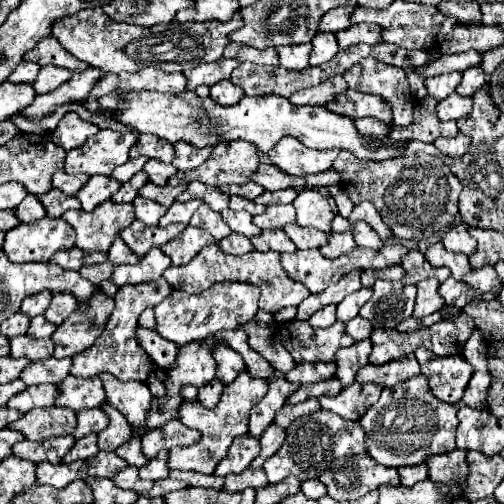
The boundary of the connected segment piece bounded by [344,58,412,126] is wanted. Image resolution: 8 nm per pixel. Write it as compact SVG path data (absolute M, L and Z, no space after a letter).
M366 58L344 72L344 80L352 90L380 96L390 104L396 126L412 124L412 96L406 72L398 66L384 64L376 58Z

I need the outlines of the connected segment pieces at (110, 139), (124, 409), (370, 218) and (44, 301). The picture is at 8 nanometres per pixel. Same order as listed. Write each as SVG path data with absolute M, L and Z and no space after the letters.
M110 128L90 136L80 148L66 154L64 172L84 172L88 176L110 176L116 166L122 166L130 156L130 148L138 140L138 132L114 132Z
M100 376L106 390L106 402L124 414L130 428L146 428L146 414L152 394L144 382L120 382L114 376Z
M362 202L362 204L358 204L358 206L354 206L354 210L352 210L352 214L348 216L348 222L350 224L354 224L354 222L358 222L358 220L364 220L364 222L368 222L376 232L378 232L378 236L382 238L382 240L388 240L390 236L392 236L392 232L390 232L390 228L382 222L382 218L380 218L380 214L376 212L376 208L370 204L370 202Z
M42 290L38 294L32 294L32 296L28 296L22 302L22 312L26 316L30 316L30 318L34 318L38 314L44 314L46 308L48 308L48 304L50 304L50 298L52 298L52 294L48 290Z

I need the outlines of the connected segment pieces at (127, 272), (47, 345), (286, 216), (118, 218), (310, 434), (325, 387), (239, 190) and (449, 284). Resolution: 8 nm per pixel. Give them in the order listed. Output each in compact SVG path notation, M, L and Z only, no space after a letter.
M152 248L144 260L140 260L134 266L118 266L112 274L112 280L120 284L140 284L146 280L158 280L158 276L164 274L164 270L170 266L170 258L160 250Z
M16 336L10 340L10 356L12 358L30 358L32 362L38 362L38 360L44 360L48 356L52 356L54 352L54 342L52 338L42 338L42 340L36 340L36 338L30 338L30 336Z
M286 204L286 206L268 206L264 214L254 216L254 224L260 230L276 230L276 228L284 228L286 224L294 224L294 206Z
M100 204L92 212L68 210L62 216L76 230L76 246L86 252L108 252L116 232L134 222L132 204Z
M318 410L314 414L296 418L286 428L284 444L272 458L268 458L268 462L264 464L264 470L266 470L270 484L282 482L288 476L296 476L304 482L304 480L318 478L320 472L332 468L334 460L344 458L344 456L362 454L362 452L366 452L366 436L358 420L344 420L334 412Z
M328 378L328 380L320 380L318 384L304 384L300 386L298 392L294 392L286 404L298 404L298 402L304 402L306 398L314 396L314 398L320 398L320 396L336 396L338 392L342 390L340 386L340 380L338 378Z
M252 180L248 184L244 184L244 186L224 186L220 190L224 194L236 194L236 196L244 196L248 200L254 200L256 196L260 196L264 192L264 188L260 184L256 184L256 182L252 182Z
M450 276L446 282L440 284L438 292L440 292L440 296L444 298L446 306L456 306L456 308L464 308L468 302L472 302L472 300L476 300L476 298L492 300L492 298L498 296L498 294L494 294L494 292L484 292L484 296L482 296L478 290L470 288L470 286L464 284L464 282L454 280L452 276Z

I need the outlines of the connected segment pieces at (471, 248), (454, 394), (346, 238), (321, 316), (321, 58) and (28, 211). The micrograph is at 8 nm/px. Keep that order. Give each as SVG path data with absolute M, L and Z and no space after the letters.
M464 224L452 226L452 228L444 234L442 244L444 244L444 248L448 248L450 252L462 252L462 254L466 254L466 256L470 256L472 252L476 252L476 240L472 240L472 236L468 234L468 230L466 230Z
M418 348L416 352L420 374L426 376L432 394L448 404L458 404L462 394L472 378L472 366L460 354L436 356L426 348Z
M352 232L330 234L328 244L322 246L320 252L322 252L322 256L326 256L326 258L336 258L336 256L340 256L340 254L344 254L344 252L350 252L354 246L356 246L356 242L354 242L354 238L352 238Z
M330 304L330 306L324 306L322 310L318 310L308 322L314 328L328 328L334 324L334 320L336 320L336 306Z
M332 32L318 34L312 40L312 46L314 46L314 50L310 54L310 66L320 66L320 64L332 60L336 56L336 52L340 50L338 42L336 42L336 36Z
M32 194L20 202L20 206L16 208L16 212L18 212L20 220L26 222L26 224L28 224L28 222L36 222L36 220L46 218L44 206L42 206L40 200L38 200L36 196L32 196Z

